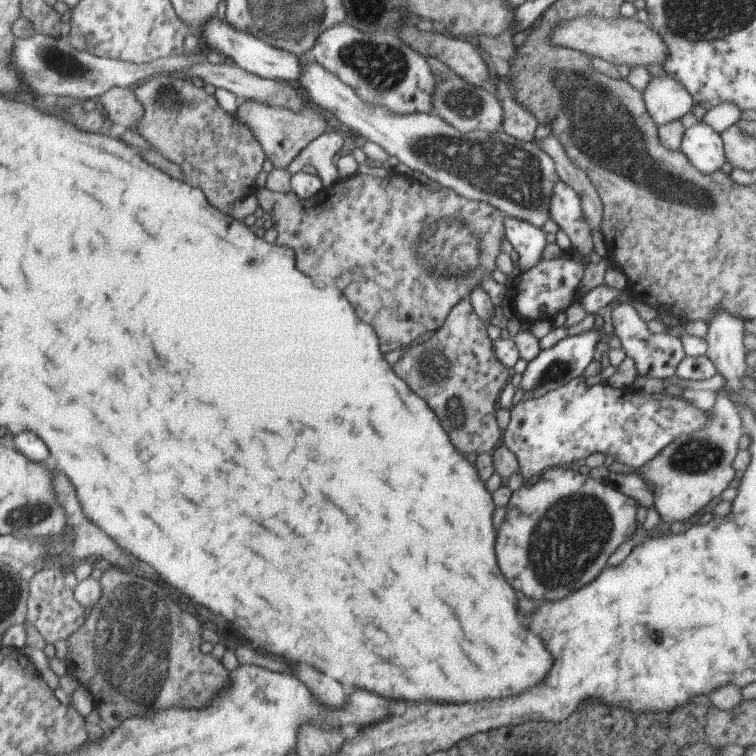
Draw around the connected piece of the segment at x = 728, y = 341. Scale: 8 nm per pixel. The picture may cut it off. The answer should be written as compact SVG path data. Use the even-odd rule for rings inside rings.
M717 308L717 311L713 312L713 316L709 318L709 322L704 324L703 338L707 344L707 350L705 350L704 355L715 364L717 374L723 376L725 384L722 385L722 388L733 390L733 394L735 394L735 392L739 392L743 388L741 380L745 376L745 352L743 348L745 321L731 316L731 312L727 312L723 308Z

